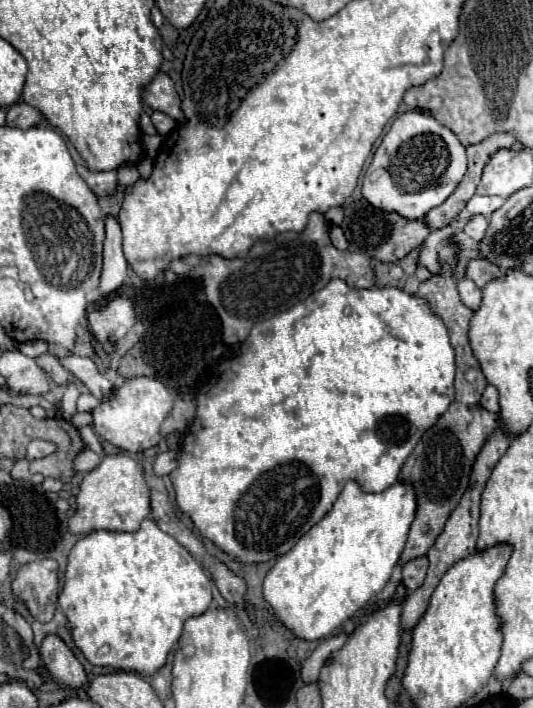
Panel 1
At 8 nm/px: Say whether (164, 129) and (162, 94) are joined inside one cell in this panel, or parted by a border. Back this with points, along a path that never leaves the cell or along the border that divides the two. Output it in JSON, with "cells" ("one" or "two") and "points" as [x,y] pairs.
{"cells":"two","points":[[155,110],[166,113],[167,115],[169,115],[169,117],[173,117],[173,119],[175,119],[175,121],[178,122]]}

